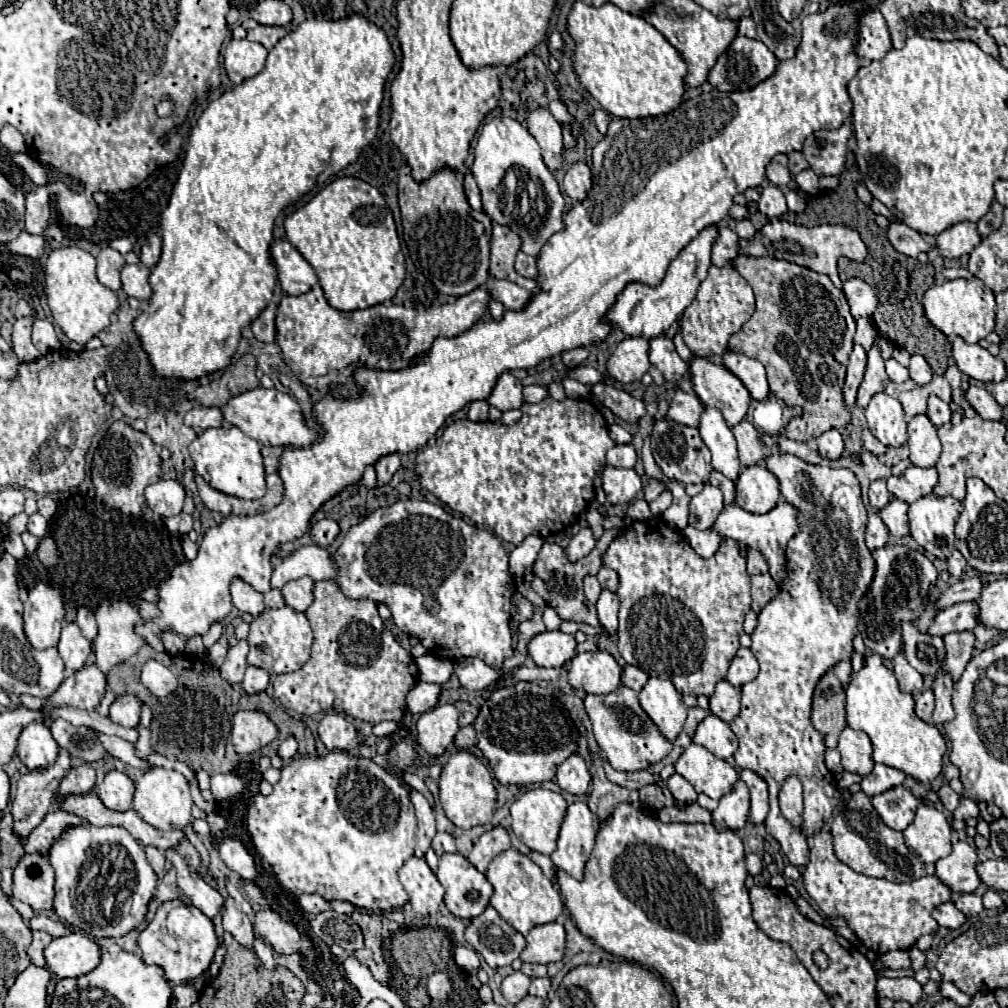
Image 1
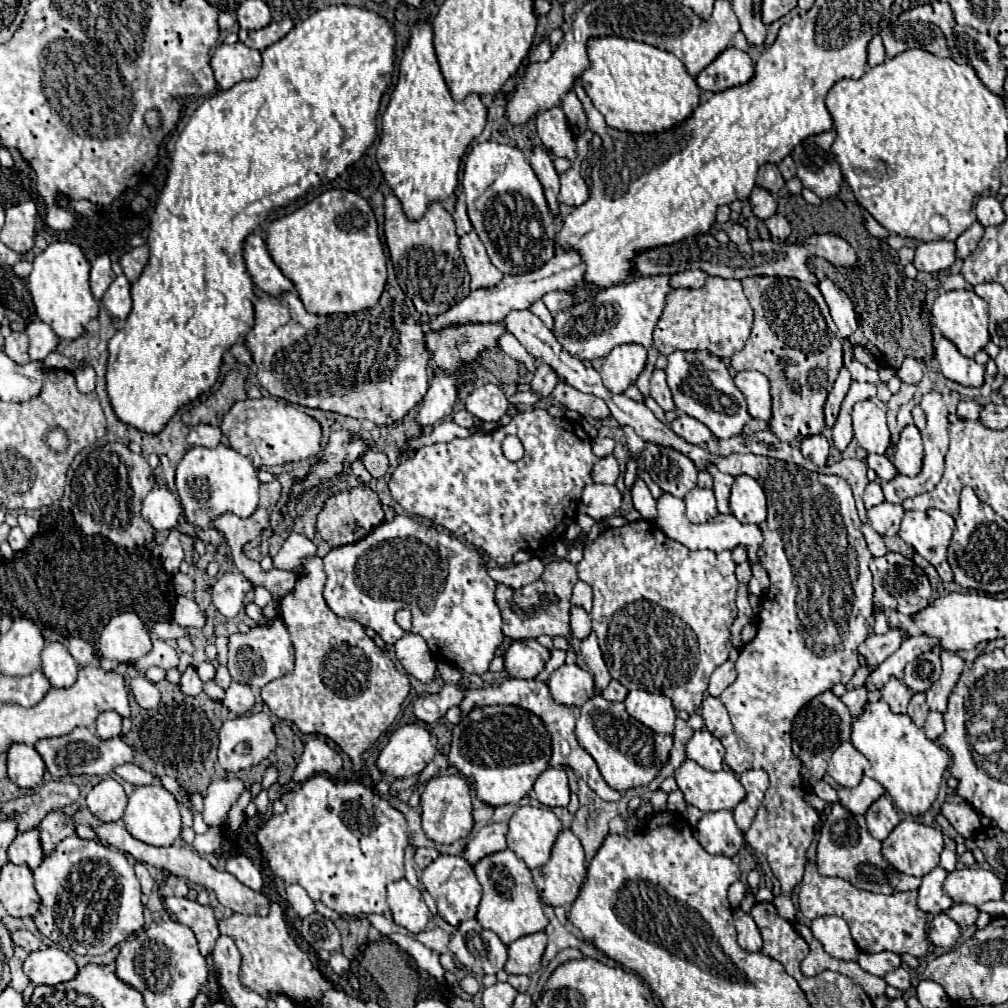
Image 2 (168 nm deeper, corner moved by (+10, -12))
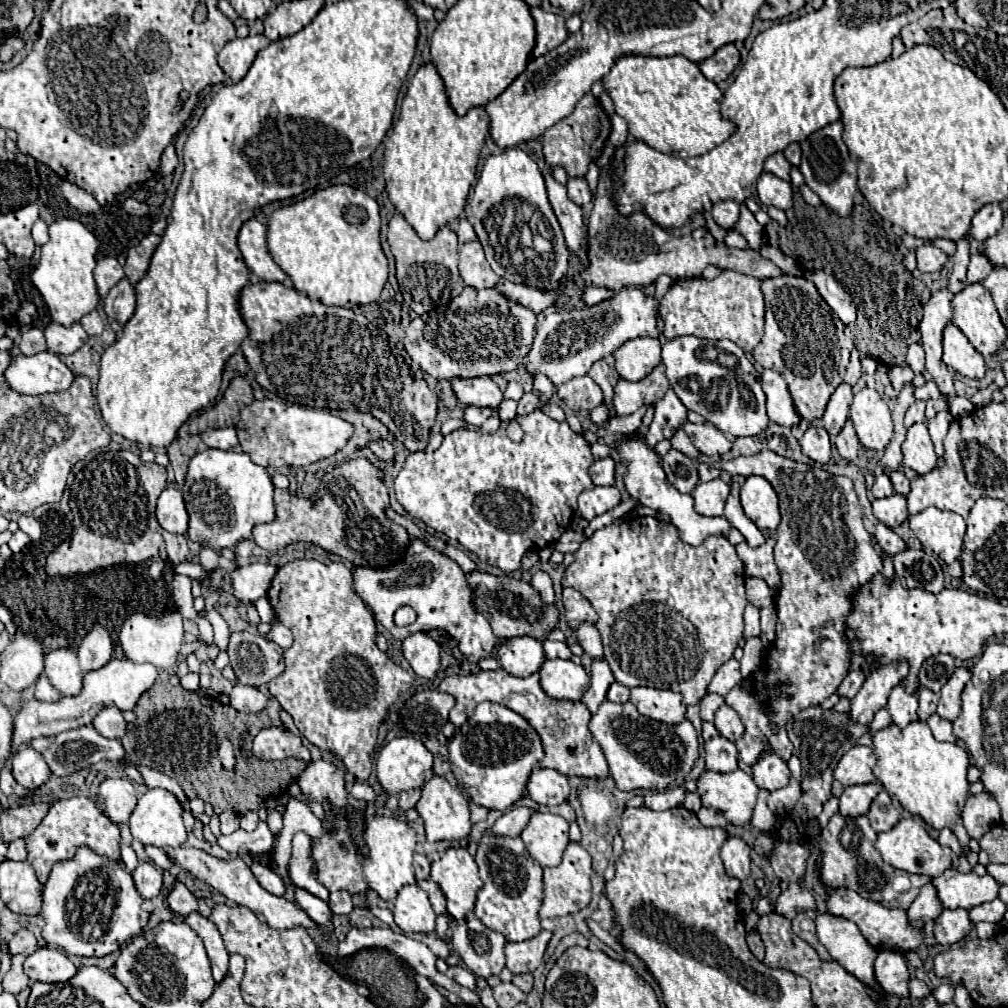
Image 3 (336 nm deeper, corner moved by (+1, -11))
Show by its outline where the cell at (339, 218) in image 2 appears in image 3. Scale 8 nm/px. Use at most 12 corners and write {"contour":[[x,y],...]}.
{"contour":[[331,185],[273,211],[267,247],[323,305],[387,283],[379,205]]}

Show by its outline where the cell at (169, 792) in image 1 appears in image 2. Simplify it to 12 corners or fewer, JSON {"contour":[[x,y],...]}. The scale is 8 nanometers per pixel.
{"contour":[[138,786],[124,826],[150,846],[172,846],[182,830],[164,786]]}

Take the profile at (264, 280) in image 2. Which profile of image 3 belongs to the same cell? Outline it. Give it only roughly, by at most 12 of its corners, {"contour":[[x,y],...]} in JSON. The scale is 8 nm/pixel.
{"contour":[[257,219],[241,225],[237,245],[245,265],[263,281],[287,275],[271,259],[267,229]]}

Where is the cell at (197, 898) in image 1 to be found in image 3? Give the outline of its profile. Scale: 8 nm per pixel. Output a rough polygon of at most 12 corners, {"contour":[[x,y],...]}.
{"contour":[[199,913],[185,923],[201,937],[219,983],[229,965],[229,953],[217,927]]}

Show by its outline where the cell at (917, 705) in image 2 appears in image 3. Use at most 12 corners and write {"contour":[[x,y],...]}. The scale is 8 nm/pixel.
{"contour":[[919,689],[921,721],[929,719],[939,703],[939,695]]}

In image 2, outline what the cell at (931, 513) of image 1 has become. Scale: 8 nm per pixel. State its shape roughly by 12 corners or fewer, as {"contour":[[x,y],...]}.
{"contour":[[908,510],[900,538],[932,566],[946,560],[954,518]]}

